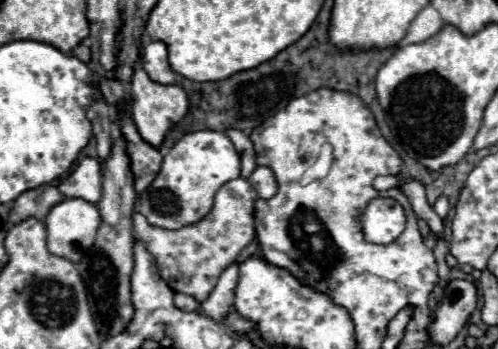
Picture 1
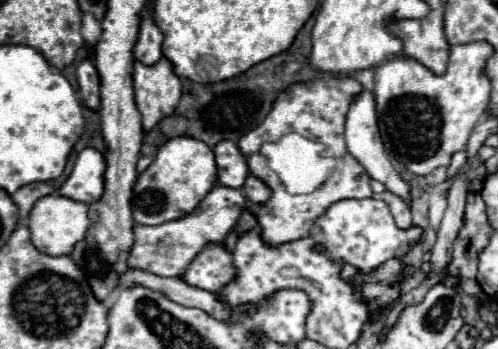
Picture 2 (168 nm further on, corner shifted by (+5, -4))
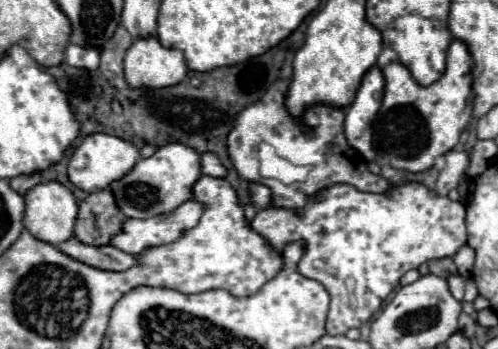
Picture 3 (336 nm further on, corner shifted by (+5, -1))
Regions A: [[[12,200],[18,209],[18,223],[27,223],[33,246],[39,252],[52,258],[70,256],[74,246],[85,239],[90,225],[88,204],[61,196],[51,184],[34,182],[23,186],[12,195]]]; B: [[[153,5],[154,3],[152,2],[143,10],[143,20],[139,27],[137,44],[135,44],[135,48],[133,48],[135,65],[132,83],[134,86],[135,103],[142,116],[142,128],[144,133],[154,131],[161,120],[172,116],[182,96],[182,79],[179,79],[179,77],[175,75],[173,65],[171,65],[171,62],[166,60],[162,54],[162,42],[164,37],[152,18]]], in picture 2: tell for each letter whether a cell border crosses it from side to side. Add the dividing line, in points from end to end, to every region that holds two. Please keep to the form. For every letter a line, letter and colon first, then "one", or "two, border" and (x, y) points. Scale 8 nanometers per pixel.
A: two, border (56, 193), (42, 197), (32, 207), (25, 221)
B: two, border (163, 57), (152, 65), (135, 61)

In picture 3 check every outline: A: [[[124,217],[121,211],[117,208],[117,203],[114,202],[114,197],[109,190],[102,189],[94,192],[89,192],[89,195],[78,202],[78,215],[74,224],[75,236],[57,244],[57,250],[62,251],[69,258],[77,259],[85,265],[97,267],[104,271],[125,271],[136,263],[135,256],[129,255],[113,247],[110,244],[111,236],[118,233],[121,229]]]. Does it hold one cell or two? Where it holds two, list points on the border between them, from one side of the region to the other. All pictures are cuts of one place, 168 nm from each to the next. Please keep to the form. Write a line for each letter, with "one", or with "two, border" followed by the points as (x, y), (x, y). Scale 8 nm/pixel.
A: two, border (75, 236), (87, 244), (109, 244)

